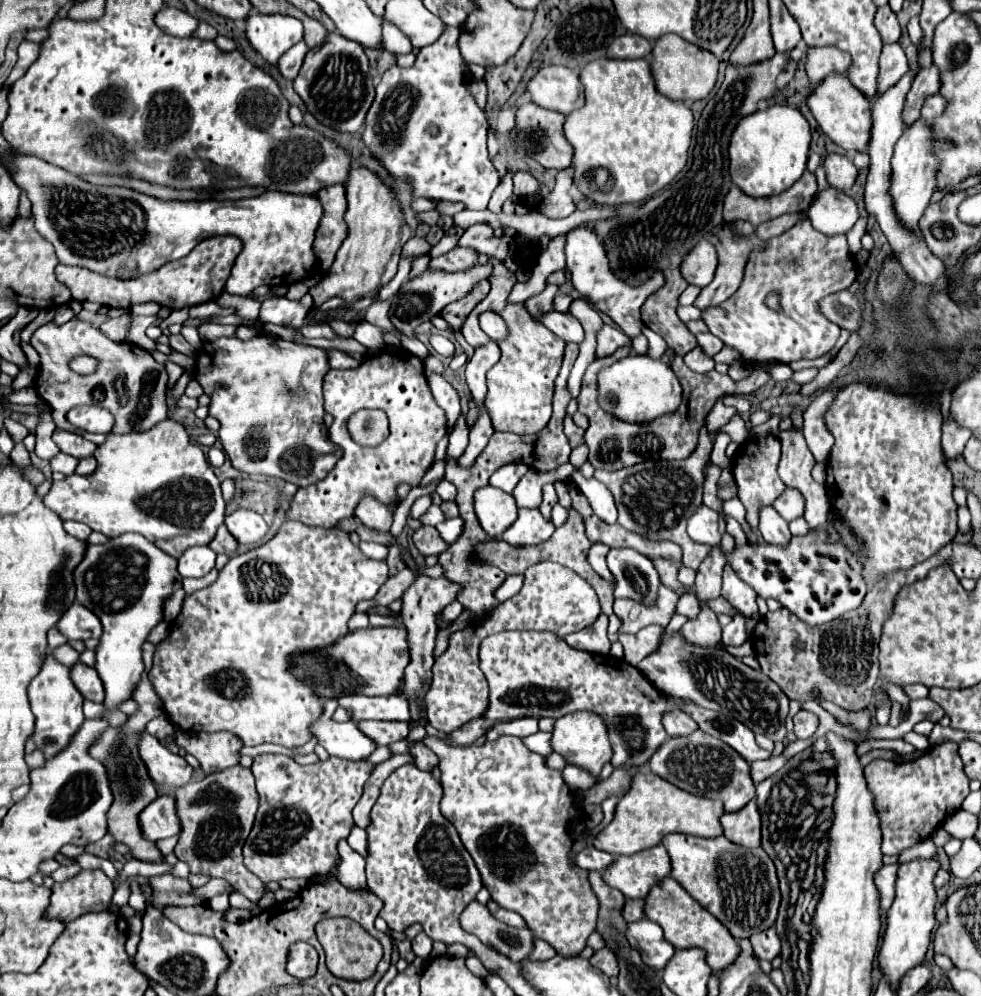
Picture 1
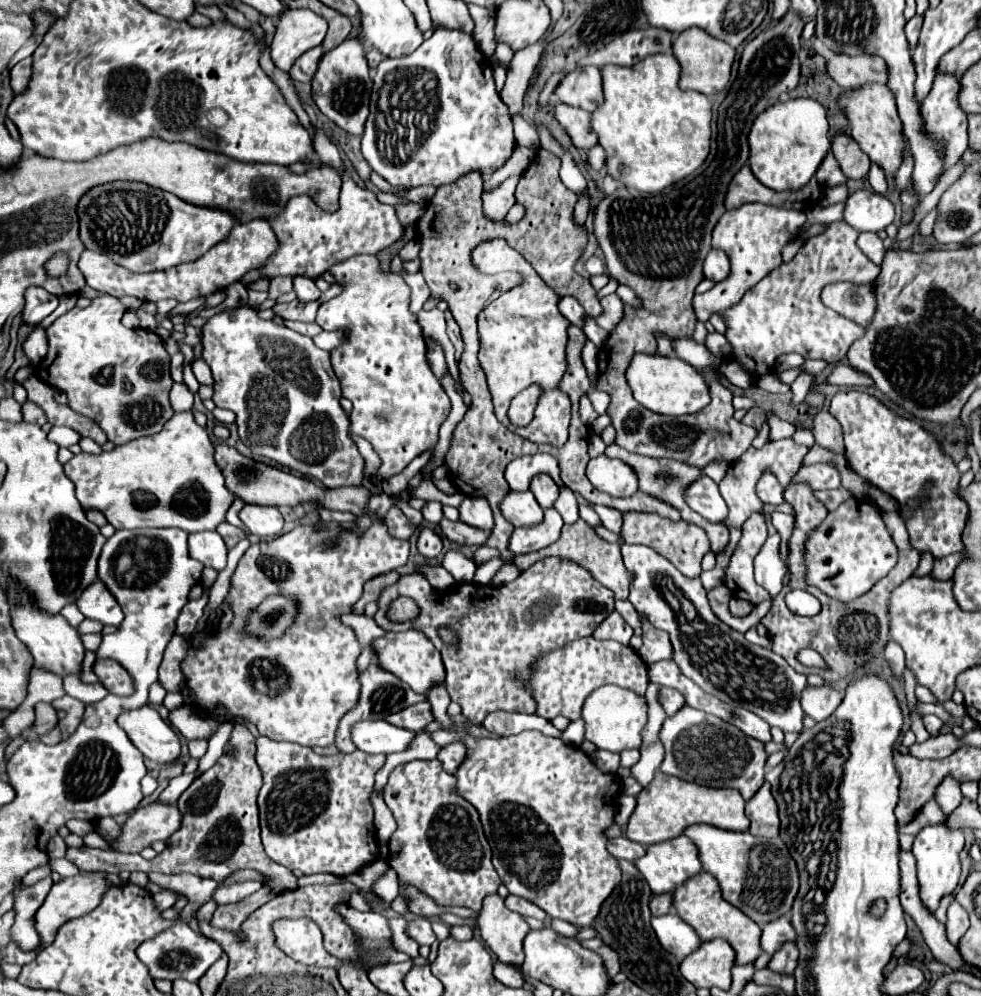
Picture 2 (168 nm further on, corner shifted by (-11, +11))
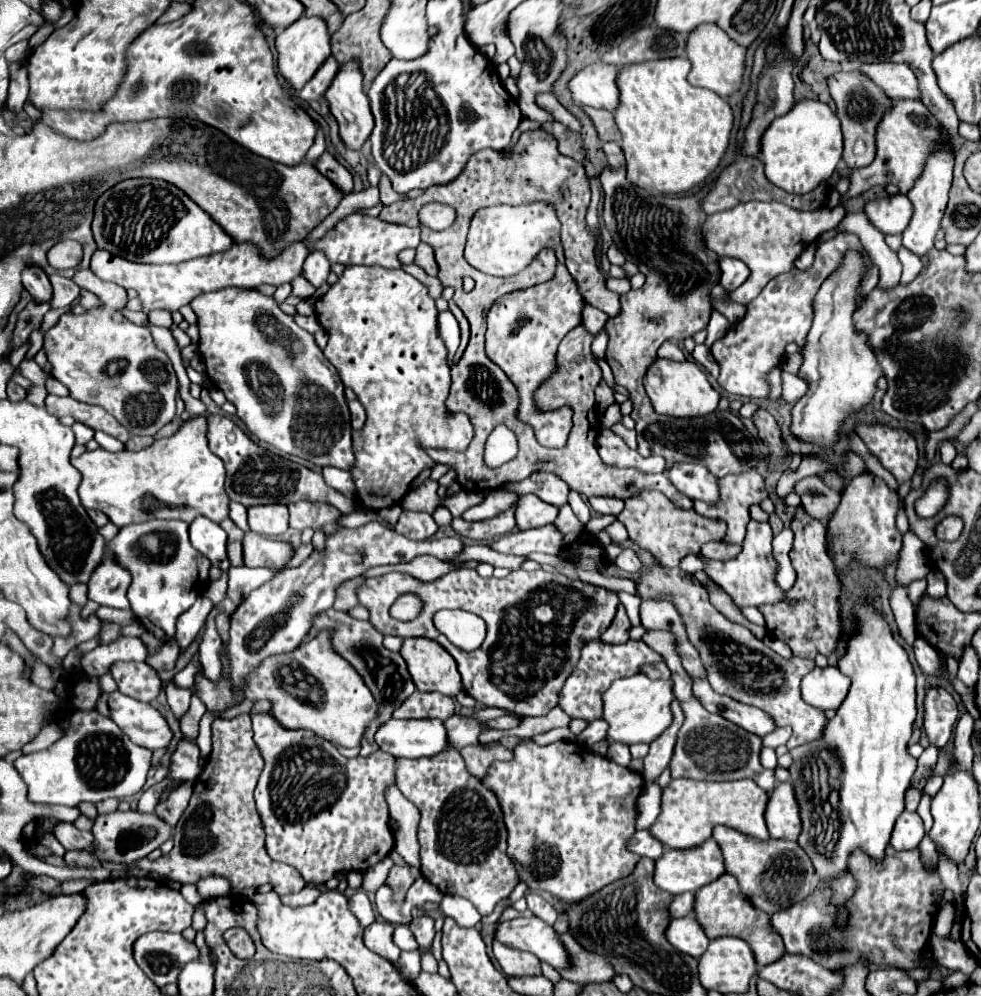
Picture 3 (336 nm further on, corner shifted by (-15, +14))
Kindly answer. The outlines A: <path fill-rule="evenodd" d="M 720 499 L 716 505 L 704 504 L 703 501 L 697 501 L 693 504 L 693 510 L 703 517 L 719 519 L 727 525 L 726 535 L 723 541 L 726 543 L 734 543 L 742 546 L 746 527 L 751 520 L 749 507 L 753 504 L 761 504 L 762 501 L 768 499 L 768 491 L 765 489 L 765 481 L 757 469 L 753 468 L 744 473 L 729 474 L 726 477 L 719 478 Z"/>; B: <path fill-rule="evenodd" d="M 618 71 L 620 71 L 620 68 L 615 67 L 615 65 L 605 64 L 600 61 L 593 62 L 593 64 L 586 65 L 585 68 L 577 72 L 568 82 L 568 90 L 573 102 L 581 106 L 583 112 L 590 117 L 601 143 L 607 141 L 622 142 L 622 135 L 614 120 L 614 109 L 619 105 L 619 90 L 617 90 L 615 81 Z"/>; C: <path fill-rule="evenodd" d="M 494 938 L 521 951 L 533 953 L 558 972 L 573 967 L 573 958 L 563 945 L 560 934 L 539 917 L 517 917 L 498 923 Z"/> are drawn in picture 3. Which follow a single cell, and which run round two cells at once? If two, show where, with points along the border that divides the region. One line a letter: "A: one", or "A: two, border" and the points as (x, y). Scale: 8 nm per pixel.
A: one
B: two, border (581, 106), (587, 105), (613, 112)
C: one

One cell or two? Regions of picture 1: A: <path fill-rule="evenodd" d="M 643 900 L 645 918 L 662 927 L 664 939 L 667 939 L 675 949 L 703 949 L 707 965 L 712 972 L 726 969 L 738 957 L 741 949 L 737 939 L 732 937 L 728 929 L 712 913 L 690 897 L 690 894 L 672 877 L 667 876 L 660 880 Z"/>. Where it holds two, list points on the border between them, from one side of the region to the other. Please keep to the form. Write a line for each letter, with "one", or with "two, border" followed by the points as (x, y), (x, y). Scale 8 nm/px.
A: one

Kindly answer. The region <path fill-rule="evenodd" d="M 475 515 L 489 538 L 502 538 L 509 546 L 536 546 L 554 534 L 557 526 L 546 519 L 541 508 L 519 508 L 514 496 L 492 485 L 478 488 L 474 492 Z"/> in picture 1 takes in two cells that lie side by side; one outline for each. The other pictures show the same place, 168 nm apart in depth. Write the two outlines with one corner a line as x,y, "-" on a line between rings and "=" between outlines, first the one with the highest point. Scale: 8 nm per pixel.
492,485
474,492
475,515
489,538
501,538
504,531
516,522
519,507
514,496
=
519,508
516,522
504,531
501,538
509,546
536,546
552,536
556,529
541,508

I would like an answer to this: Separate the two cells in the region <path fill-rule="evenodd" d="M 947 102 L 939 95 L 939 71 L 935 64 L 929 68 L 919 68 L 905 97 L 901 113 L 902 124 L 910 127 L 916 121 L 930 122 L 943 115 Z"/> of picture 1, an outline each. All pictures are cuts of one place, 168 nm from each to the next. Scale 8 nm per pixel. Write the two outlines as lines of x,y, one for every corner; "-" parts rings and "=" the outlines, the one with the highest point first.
935,64
929,68
919,68
915,79
905,97
903,111
901,113
902,124
910,127
916,121
921,120
920,110
929,95
939,94
939,71
=
929,95
920,110
921,120
930,122
930,120
939,118
943,115
945,107
947,107
947,102
943,95

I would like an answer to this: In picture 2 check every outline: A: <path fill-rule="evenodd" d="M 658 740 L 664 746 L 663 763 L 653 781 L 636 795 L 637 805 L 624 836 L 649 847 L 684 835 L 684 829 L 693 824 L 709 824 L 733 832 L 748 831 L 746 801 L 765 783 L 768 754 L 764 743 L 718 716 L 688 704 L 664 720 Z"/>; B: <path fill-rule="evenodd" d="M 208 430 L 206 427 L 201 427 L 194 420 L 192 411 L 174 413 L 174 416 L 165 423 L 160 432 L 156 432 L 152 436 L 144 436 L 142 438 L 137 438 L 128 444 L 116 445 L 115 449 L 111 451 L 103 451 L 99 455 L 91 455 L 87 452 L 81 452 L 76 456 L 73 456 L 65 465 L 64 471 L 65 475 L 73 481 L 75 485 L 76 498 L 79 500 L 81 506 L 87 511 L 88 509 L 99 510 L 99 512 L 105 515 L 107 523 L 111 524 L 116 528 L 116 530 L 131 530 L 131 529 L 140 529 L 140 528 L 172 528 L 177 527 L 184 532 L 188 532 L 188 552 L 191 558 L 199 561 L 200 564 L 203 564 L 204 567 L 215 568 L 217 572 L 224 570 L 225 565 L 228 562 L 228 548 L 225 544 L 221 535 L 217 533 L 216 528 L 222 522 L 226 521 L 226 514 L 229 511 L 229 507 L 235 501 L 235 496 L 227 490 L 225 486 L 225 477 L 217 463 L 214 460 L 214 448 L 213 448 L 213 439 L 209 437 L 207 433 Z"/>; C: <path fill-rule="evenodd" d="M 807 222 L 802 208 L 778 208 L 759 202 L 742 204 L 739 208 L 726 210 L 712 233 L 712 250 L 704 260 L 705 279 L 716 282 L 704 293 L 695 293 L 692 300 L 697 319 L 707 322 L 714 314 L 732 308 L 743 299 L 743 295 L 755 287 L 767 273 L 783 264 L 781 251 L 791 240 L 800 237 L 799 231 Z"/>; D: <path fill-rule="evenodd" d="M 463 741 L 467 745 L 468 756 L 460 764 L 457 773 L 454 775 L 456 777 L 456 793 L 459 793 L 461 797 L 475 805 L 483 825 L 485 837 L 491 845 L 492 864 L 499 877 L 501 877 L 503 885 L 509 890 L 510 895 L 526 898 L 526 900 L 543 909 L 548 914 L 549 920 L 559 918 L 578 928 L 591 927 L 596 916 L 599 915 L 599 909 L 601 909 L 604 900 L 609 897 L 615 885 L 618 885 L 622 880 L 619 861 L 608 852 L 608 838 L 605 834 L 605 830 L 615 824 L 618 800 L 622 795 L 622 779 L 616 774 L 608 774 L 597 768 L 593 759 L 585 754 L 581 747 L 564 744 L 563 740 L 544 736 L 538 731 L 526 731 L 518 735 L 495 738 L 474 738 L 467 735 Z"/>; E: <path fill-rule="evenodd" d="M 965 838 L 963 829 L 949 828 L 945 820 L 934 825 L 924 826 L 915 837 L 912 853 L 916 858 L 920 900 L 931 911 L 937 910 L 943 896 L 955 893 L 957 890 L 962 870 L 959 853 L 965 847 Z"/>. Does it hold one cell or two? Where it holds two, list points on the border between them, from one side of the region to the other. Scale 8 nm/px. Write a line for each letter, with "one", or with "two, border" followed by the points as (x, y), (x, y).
A: two, border (660, 771), (702, 785), (734, 788), (745, 801)
B: two, border (215, 531), (193, 531), (188, 534)
C: two, border (712, 249), (720, 249), (726, 255), (730, 265), (728, 276), (716, 283)
D: one
E: one

